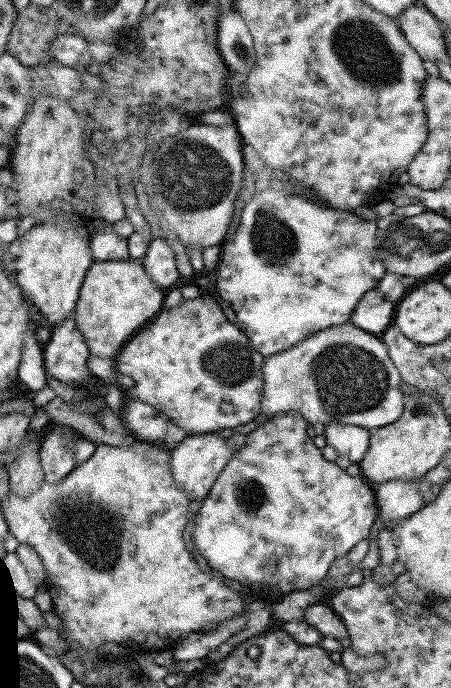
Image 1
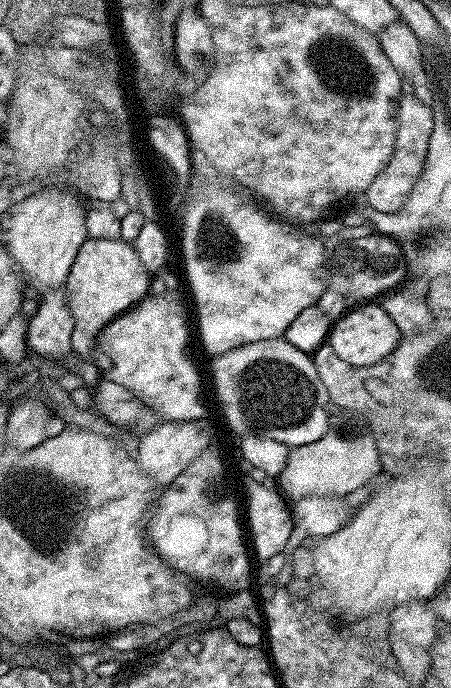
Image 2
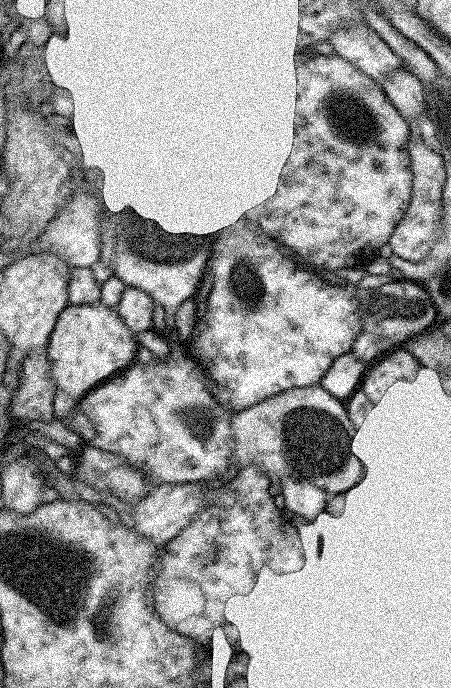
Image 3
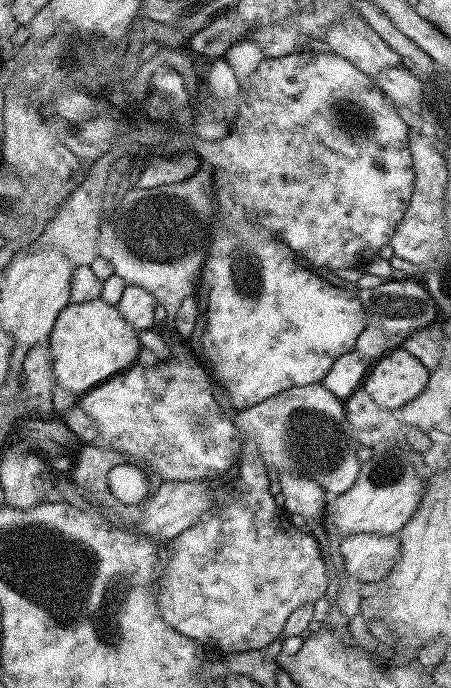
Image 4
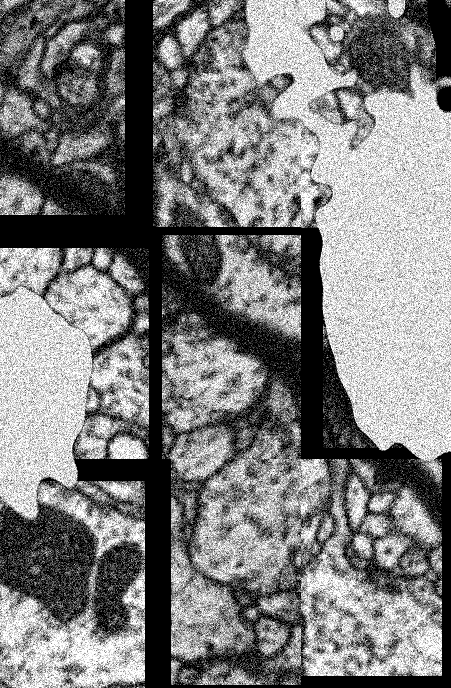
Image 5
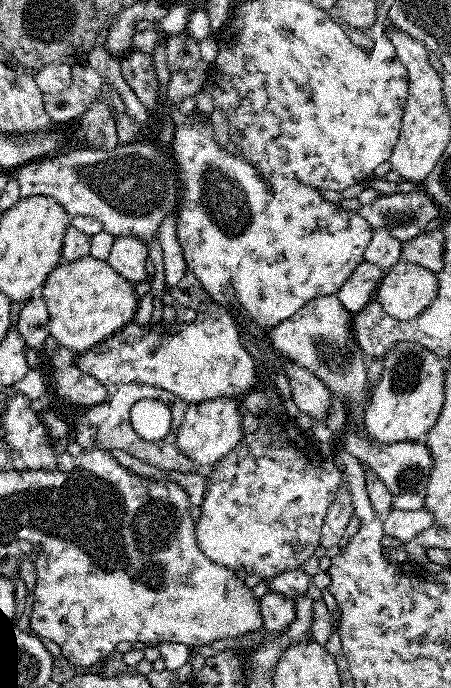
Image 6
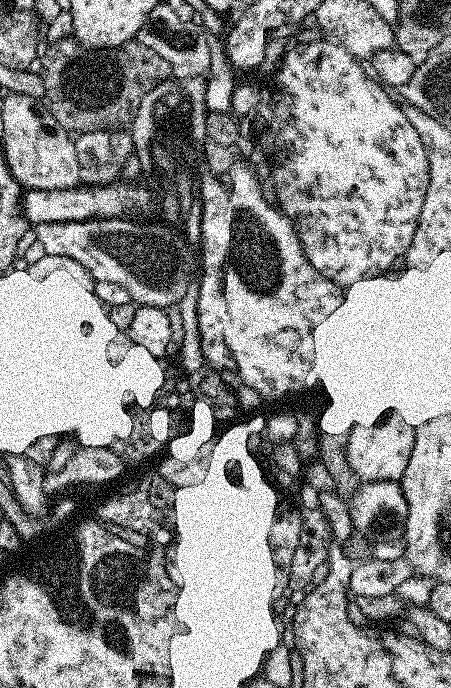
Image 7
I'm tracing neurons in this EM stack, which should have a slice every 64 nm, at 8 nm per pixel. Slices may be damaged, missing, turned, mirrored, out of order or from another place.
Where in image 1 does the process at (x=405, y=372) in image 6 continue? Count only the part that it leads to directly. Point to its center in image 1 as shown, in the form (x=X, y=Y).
(x=410, y=449)

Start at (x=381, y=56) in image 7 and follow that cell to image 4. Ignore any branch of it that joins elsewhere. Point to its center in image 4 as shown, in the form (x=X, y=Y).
(x=399, y=85)

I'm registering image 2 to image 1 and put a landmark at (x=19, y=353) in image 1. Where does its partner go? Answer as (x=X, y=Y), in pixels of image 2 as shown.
(x=1, y=324)

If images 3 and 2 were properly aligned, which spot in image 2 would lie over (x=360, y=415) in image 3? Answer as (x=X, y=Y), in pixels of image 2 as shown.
(x=326, y=367)

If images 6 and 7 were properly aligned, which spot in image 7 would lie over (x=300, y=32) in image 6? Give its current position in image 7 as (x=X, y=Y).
(x=340, y=86)

